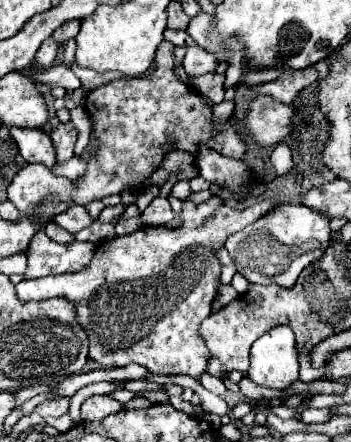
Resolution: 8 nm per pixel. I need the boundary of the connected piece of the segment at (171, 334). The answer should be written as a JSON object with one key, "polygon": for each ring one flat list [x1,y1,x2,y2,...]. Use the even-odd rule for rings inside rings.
{"polygon":[[211,198,197,206,185,200,181,210,181,228,169,230,163,226,143,226,133,234,101,242,95,250,91,264,85,270,75,274,45,276,19,282,17,296,21,300,45,300,53,296,65,296,69,300,75,300,77,316,89,332,89,358,99,362,103,368,127,366,131,362,137,362,155,374,187,374,199,378,209,360,209,348,199,336,199,328,201,322,211,314,211,302,217,294,221,274,221,262,217,260,215,252,227,242,231,234,253,224,273,206,275,204,269,200,257,200,243,212,237,212,223,204,221,198],[165,296,167,302,161,304]]}

